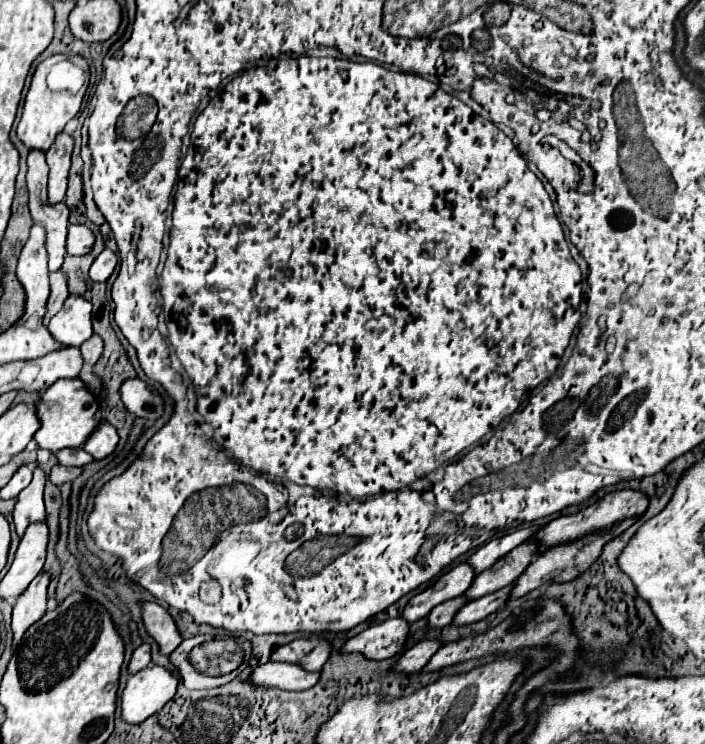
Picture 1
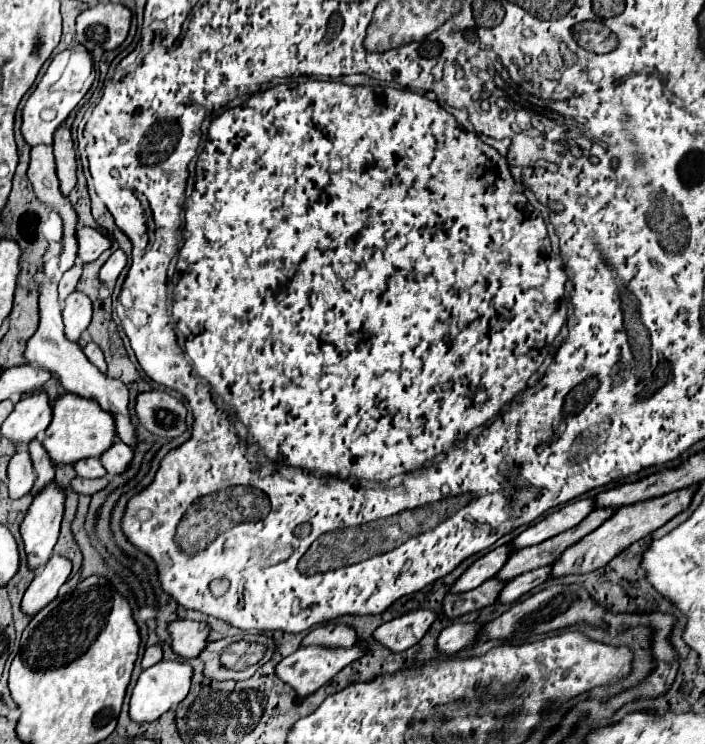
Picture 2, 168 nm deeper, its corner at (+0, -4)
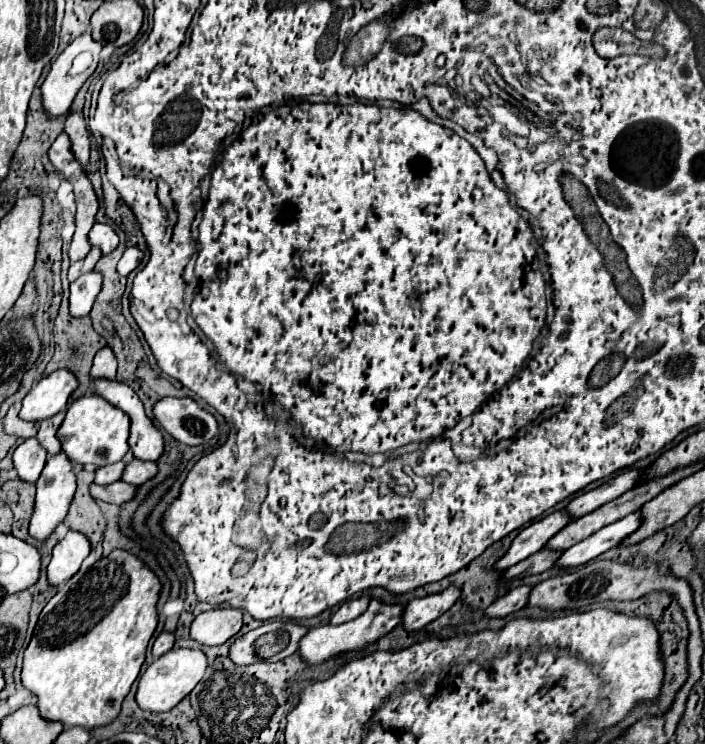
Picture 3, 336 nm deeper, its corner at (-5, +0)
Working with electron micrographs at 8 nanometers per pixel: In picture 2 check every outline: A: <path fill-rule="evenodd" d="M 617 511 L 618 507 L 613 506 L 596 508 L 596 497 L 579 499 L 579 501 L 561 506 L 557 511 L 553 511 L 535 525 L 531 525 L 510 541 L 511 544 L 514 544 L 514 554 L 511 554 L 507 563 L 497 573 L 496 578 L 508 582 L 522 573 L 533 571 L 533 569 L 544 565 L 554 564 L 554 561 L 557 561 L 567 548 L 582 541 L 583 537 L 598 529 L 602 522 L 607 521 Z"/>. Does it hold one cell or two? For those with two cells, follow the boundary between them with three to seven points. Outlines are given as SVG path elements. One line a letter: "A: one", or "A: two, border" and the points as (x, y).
A: two, border (596, 508), (589, 512), (575, 526), (571, 526), (537, 544), (514, 550)

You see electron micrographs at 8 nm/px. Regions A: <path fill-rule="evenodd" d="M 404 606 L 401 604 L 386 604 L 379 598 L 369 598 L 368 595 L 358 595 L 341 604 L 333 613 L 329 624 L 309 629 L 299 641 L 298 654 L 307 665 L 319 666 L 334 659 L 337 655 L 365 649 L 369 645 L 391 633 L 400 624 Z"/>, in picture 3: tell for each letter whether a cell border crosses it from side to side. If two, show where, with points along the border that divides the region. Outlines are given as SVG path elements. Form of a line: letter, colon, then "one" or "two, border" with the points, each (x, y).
A: two, border (370, 598), (363, 613), (354, 620), (348, 620), (342, 624), (329, 624)

